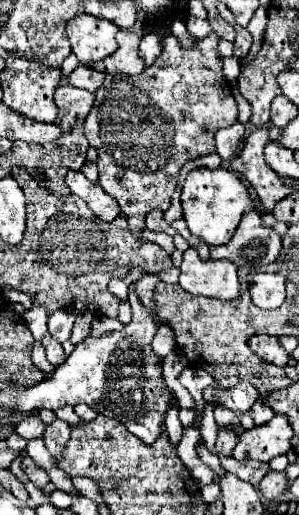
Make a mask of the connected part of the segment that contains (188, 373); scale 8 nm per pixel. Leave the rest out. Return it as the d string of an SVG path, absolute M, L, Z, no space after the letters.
M186 368L182 374L180 374L180 384L184 388L188 388L188 392L192 394L192 398L196 400L196 408L198 408L198 414L204 412L204 400L202 400L202 390L206 386L219 384L216 380L212 380L203 368Z

